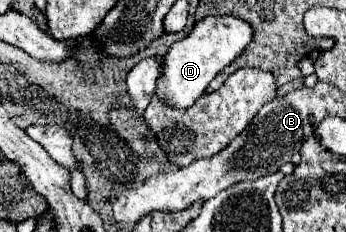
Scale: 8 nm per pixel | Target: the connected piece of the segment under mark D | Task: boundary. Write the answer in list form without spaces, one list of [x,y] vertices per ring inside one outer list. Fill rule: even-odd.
[[[206,16],[204,20],[196,22],[192,32],[170,46],[164,58],[164,72],[158,80],[156,92],[158,96],[176,108],[192,106],[206,86],[222,72],[234,58],[238,58],[246,46],[252,42],[254,30],[248,22],[234,16]]]

